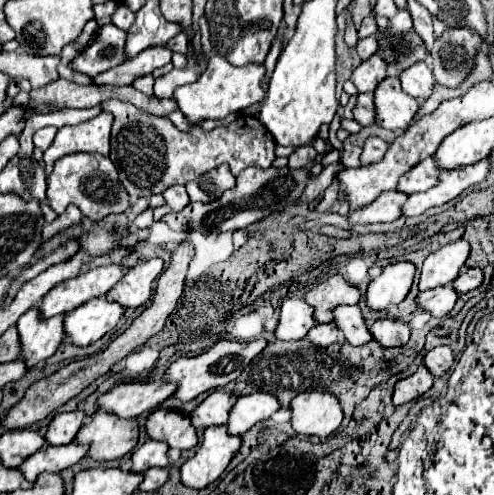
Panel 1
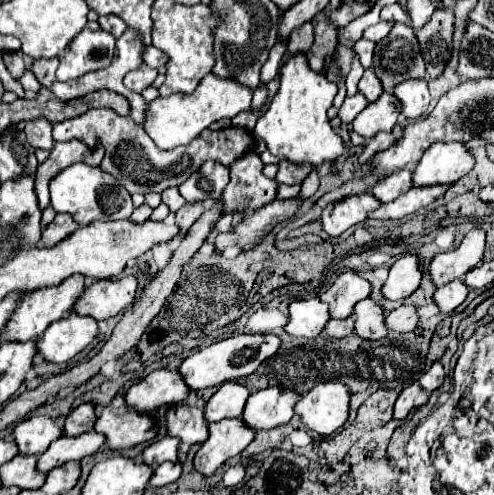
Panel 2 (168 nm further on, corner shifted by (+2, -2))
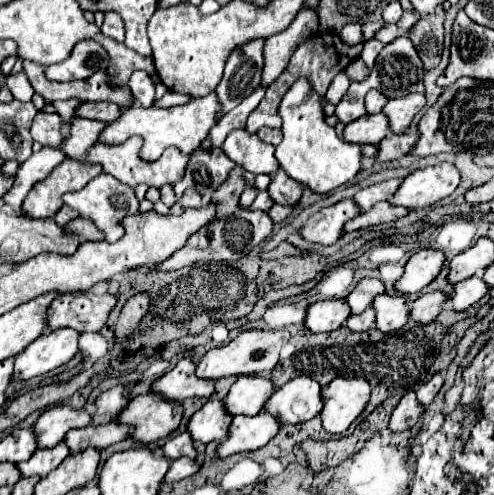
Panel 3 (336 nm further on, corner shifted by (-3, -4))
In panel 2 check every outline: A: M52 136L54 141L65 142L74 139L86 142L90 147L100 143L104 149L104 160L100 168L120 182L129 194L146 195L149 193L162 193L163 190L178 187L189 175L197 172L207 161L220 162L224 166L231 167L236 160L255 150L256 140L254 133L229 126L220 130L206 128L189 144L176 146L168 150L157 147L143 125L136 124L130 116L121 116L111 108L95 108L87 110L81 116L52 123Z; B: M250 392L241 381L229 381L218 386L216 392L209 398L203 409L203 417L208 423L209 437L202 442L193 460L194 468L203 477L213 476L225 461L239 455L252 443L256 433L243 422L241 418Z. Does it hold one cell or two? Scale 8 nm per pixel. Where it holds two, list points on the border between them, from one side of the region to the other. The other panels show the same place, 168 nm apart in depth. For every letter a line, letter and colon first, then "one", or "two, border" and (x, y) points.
A: one
B: two, border (240, 417), (223, 418), (208, 423)

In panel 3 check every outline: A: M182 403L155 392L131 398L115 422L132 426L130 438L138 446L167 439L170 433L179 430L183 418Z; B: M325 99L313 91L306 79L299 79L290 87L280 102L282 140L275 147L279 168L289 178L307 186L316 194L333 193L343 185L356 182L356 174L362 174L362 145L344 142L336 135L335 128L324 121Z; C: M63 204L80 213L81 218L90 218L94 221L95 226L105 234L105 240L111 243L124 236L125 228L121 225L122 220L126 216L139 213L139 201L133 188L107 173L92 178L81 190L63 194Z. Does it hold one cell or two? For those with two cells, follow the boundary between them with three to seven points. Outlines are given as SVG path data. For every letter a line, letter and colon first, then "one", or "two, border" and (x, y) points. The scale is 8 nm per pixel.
A: one
B: one
C: one

